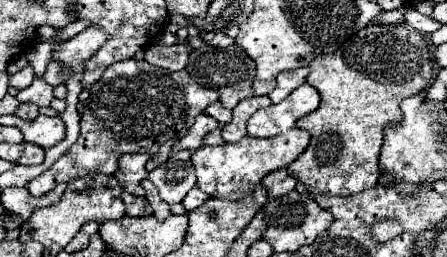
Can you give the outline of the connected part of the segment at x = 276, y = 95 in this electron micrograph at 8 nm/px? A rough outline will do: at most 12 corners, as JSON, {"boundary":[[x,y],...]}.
{"boundary":[[308,67],[284,71],[276,77],[278,85],[268,95],[280,103],[288,93],[306,83]]}

